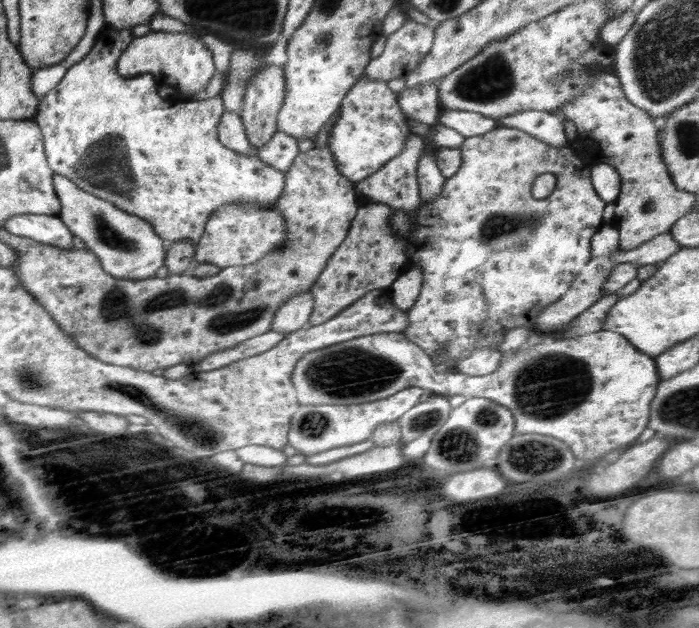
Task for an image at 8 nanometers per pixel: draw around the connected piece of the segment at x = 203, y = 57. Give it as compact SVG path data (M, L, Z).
M151 31L140 37L134 37L117 62L120 76L152 76L157 84L173 86L179 96L196 94L203 89L216 72L212 52L204 41L190 31L166 32Z

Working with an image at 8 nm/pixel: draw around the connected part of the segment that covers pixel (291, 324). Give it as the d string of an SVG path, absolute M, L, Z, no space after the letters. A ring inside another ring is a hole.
M310 291L293 296L275 312L271 331L288 334L303 329L308 325L313 308L314 301Z

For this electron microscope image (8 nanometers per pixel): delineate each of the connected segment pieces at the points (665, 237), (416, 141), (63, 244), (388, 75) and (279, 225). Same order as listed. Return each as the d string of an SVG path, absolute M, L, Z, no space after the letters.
M666 232L660 234L641 244L638 248L632 250L620 249L613 254L615 264L624 264L625 262L637 264L637 266L646 266L647 264L658 264L664 262L669 256L681 249L681 246L674 240L674 237Z
M409 134L403 149L396 156L392 157L380 170L355 184L355 191L358 196L364 195L376 203L384 203L391 208L399 208L407 212L409 216L417 214L421 200L419 199L418 181L416 180L416 165L424 146L426 146L426 142L420 136Z
M16 215L8 219L3 227L10 234L60 248L71 249L81 244L55 215Z
M409 19L387 37L384 50L366 65L364 75L379 81L405 77L430 52L434 39L432 26Z
M241 202L225 204L207 220L203 235L195 246L193 266L206 262L221 269L246 267L268 253L283 249L286 235L285 218L273 205L257 208Z

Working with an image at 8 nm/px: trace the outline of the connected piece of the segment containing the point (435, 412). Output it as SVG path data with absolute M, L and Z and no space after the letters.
M432 394L425 402L415 404L399 418L401 444L404 446L412 440L418 440L422 434L430 434L434 438L453 414L449 405L449 397L444 394Z

